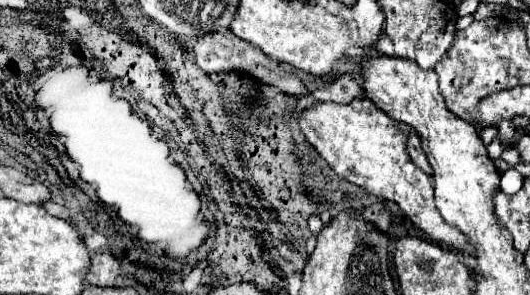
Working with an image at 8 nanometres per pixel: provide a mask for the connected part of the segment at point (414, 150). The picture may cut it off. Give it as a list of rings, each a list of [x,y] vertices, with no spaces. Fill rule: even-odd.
[[[411,132],[409,140],[407,140],[407,152],[409,152],[411,160],[413,160],[421,170],[425,170],[427,174],[431,172],[431,168],[429,168],[429,164],[427,164],[427,158],[423,156],[423,148],[421,148],[421,144],[419,144],[419,136],[415,136],[415,132]]]

